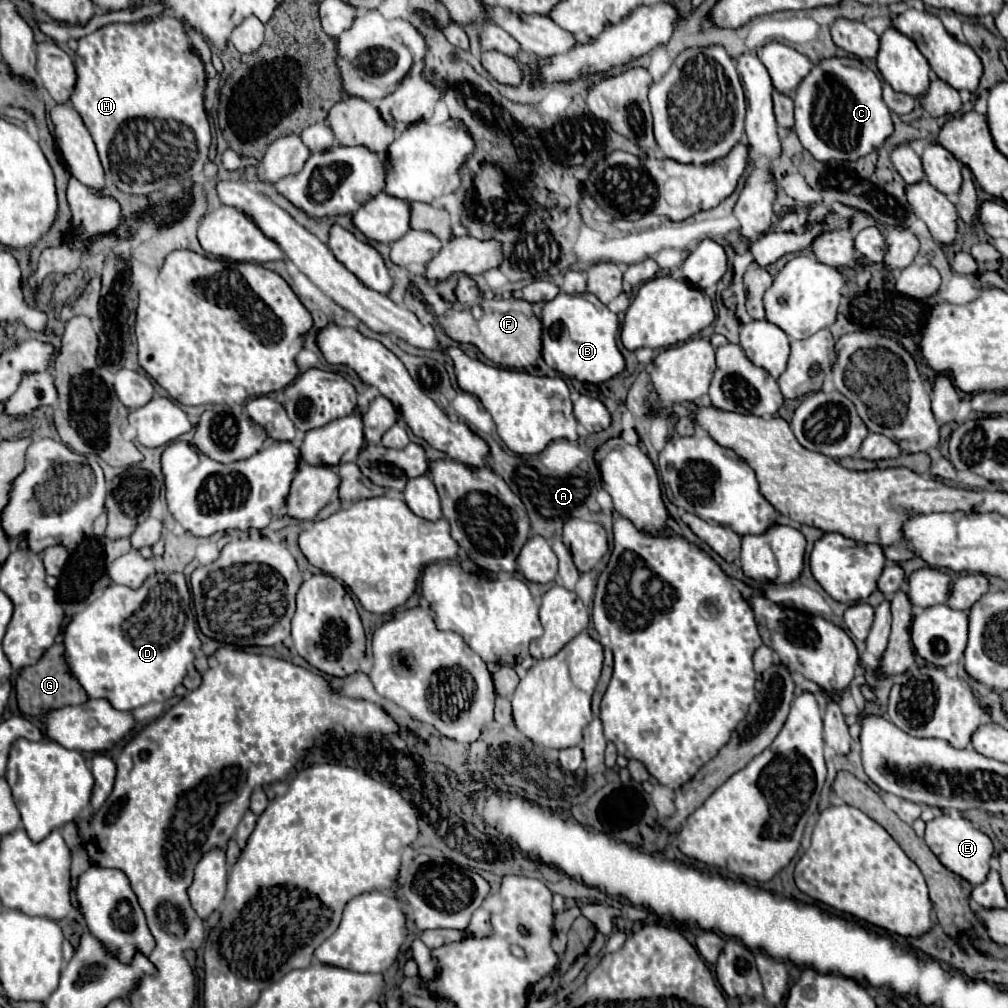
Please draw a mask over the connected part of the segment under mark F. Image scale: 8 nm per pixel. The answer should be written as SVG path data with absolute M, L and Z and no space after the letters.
M461 278L461 284L457 288L457 298L463 306L469 306L475 300L479 300L483 316L473 318L469 310L455 310L455 308L447 310L447 314L437 320L453 340L475 344L491 362L499 366L527 370L537 364L537 360L541 358L541 320L533 312L533 306L529 302L515 300L515 298L485 300L481 292L477 290L477 284L471 278Z

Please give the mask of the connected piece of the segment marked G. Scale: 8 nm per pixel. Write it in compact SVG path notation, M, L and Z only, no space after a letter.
M53 644L37 664L27 666L21 670L21 674L15 680L15 690L17 690L17 704L19 710L27 716L35 718L45 718L47 712L63 708L63 706L75 706L83 704L89 700L87 692L83 686L77 682L77 678L71 674L71 668L65 662L65 646L63 644Z

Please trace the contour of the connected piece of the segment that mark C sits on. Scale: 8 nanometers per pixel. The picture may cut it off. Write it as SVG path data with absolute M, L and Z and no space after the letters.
M859 58L819 60L799 82L793 98L795 132L801 144L821 162L857 160L879 148L893 134L891 112L881 94L881 80Z

